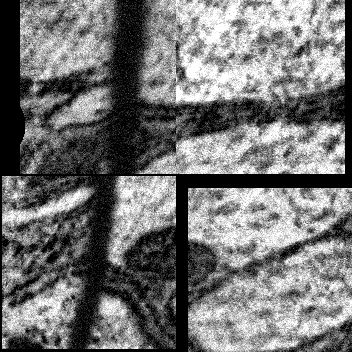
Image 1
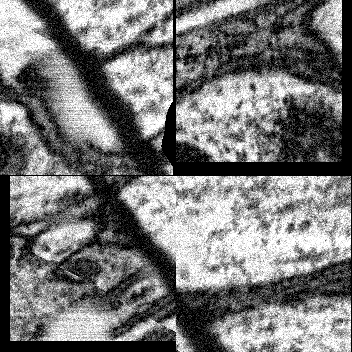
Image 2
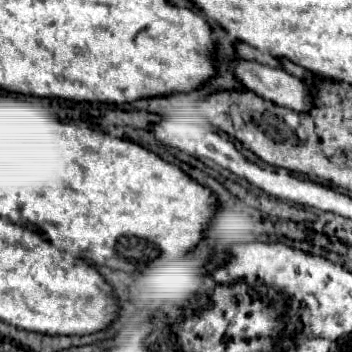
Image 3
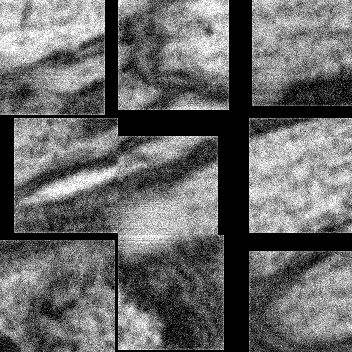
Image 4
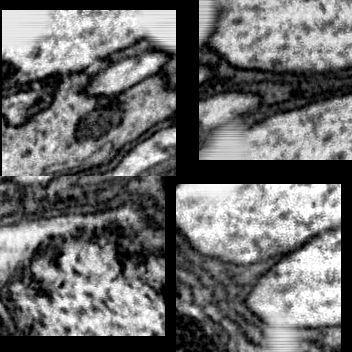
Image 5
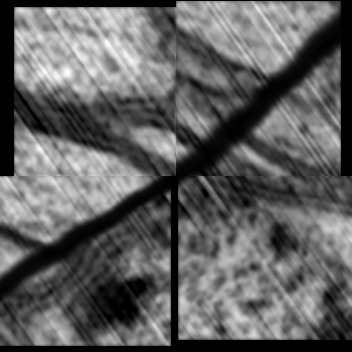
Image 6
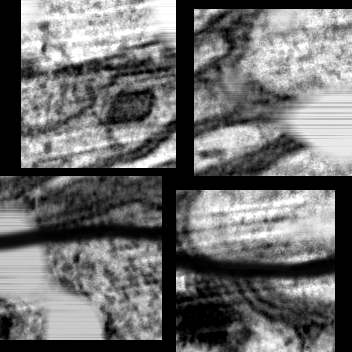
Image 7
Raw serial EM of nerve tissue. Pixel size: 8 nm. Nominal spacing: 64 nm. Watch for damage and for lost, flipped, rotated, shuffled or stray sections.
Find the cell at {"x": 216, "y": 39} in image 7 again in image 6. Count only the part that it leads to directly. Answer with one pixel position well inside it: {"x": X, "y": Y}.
{"x": 195, "y": 68}

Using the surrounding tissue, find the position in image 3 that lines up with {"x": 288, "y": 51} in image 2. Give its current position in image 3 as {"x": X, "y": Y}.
{"x": 259, "y": 244}

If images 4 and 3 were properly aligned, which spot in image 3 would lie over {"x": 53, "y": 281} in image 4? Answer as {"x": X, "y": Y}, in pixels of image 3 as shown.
{"x": 295, "y": 276}

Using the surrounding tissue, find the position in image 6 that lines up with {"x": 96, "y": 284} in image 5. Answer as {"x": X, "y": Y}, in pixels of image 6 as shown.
{"x": 237, "y": 275}

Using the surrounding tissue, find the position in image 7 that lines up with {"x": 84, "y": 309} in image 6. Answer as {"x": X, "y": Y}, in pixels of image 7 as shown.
{"x": 228, "y": 327}

